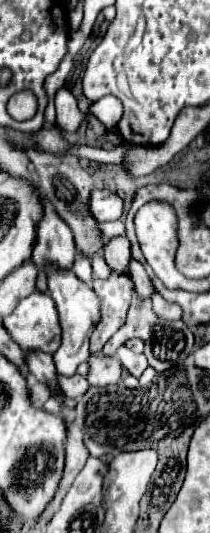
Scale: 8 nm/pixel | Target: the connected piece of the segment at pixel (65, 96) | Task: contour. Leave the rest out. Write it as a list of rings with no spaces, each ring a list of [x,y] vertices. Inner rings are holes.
[[[60,89],[56,93],[56,123],[62,130],[76,132],[86,116],[87,112],[79,110],[77,99],[68,89]]]

